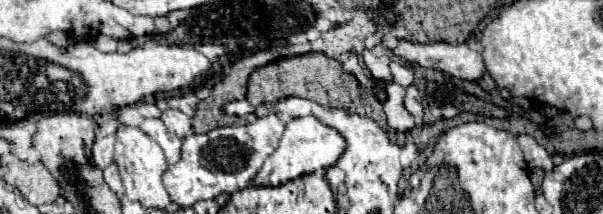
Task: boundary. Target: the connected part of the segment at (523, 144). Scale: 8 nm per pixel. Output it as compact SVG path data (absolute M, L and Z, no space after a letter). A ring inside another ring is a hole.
M520 134L518 136L518 142L520 142L520 148L524 152L524 158L528 162L530 168L544 168L546 172L550 172L554 168L554 162L552 158L548 156L546 148L540 146L532 136L528 134Z

